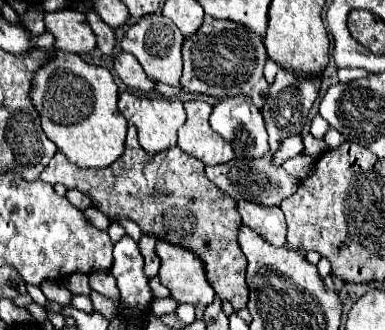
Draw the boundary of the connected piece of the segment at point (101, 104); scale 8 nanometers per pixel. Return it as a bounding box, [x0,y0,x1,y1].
[31,49,127,169]

